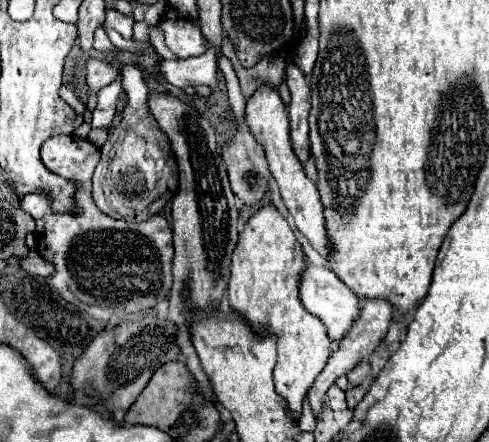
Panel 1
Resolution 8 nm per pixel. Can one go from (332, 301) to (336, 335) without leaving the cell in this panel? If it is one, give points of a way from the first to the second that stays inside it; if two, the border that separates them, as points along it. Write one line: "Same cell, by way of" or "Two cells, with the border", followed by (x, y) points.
Same cell, by way of (342, 317)

